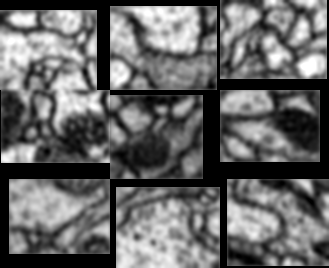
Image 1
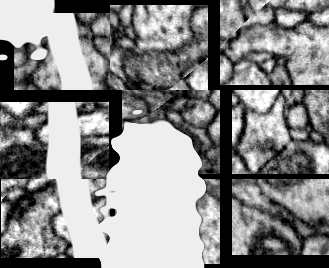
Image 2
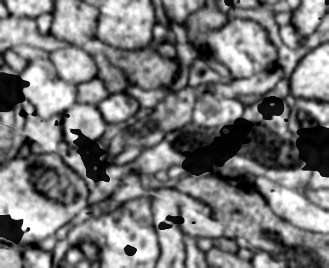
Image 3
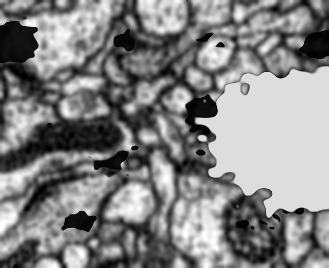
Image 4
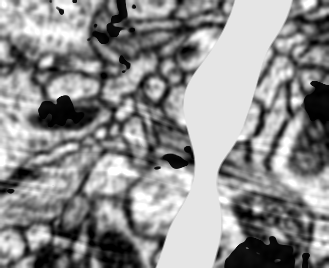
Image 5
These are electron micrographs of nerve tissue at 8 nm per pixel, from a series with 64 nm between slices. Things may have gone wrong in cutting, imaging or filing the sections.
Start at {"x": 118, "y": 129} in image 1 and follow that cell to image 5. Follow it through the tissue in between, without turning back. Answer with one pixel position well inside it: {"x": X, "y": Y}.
{"x": 177, "y": 110}

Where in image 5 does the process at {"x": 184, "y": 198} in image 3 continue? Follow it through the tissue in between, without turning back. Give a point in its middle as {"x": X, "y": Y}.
{"x": 108, "y": 173}

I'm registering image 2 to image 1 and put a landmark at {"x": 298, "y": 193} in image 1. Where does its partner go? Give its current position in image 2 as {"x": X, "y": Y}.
{"x": 20, "y": 204}

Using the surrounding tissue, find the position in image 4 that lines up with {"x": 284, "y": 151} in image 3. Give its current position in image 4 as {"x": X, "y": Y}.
{"x": 7, "y": 156}

